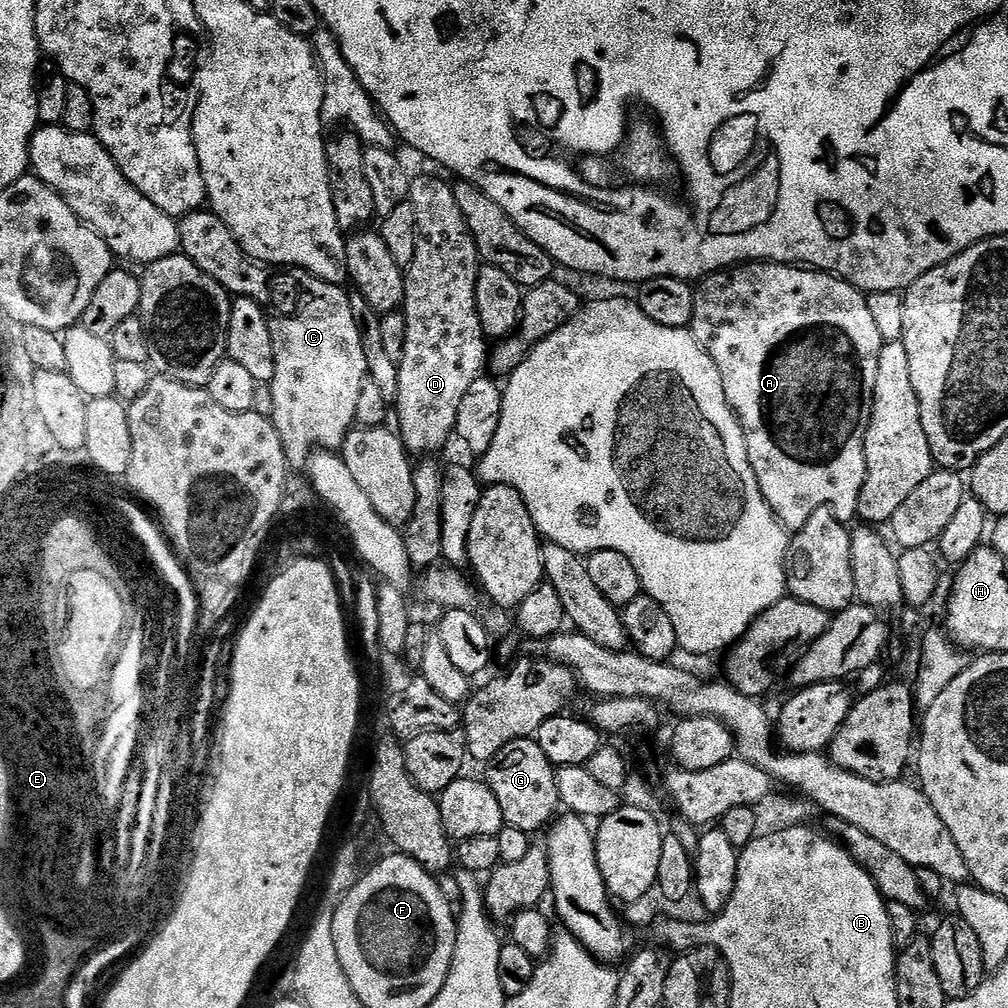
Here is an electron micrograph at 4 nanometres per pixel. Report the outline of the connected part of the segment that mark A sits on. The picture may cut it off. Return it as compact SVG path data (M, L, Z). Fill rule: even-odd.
M745 262L739 266L711 272L699 281L695 294L694 314L690 325L692 337L704 347L706 354L710 354L710 358L714 358L714 366L718 366L718 374L722 374L722 390L726 390L728 404L735 412L736 419L740 421L744 431L746 450L750 458L750 466L754 470L754 478L758 478L762 498L766 498L770 510L780 521L780 525L789 533L795 534L802 526L806 526L806 522L810 522L810 514L814 514L814 510L819 508L829 508L834 518L839 520L855 521L858 498L862 494L862 486L866 478L864 439L872 413L874 378L878 374L878 354L885 344L882 334L878 334L874 317L870 314L868 296L833 273L813 270L807 266L771 262Z

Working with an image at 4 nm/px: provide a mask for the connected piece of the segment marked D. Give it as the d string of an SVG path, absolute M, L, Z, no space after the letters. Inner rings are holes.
M420 176L411 181L408 186L407 203L414 206L414 226L418 226L418 246L414 250L414 262L406 265L404 273L404 303L402 311L406 318L406 350L402 350L402 358L398 365L398 394L394 405L394 420L400 423L398 435L409 453L416 458L432 458L448 444L448 439L453 439L456 431L456 419L458 418L458 405L462 402L463 395L470 388L471 383L485 371L490 360L490 344L482 330L482 322L478 318L478 306L476 305L476 276L481 270L482 261L474 238L466 226L466 218L462 218L462 210L458 210L458 198L454 198L454 187L436 176Z

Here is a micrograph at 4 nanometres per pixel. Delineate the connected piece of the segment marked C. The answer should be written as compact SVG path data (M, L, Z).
M300 272L292 280L296 287L296 309L293 310L292 316L284 316L281 320L273 319L272 325L272 345L274 346L274 378L270 385L272 391L272 412L270 419L272 424L278 430L282 438L284 453L288 459L289 465L293 469L300 470L308 463L309 456L317 450L340 450L344 447L344 440L352 431L356 424L356 407L358 406L358 394L362 392L362 386L368 380L368 363L366 354L362 346L362 334L358 334L358 322L354 322L354 310L350 310L350 295L345 289L338 284L331 284L325 280L320 280L317 276L312 276L308 272Z

